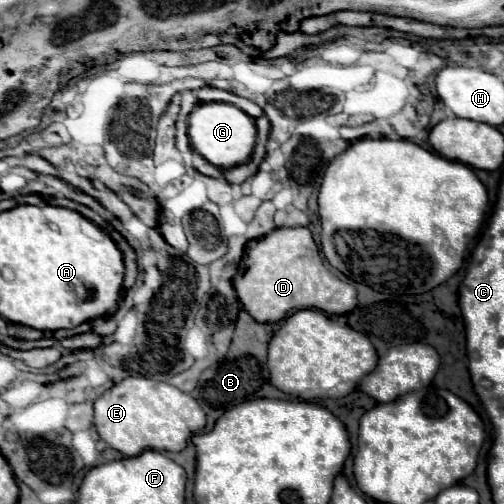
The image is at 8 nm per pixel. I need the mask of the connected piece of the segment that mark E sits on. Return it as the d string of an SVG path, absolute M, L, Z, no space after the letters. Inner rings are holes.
M137 376L117 382L95 400L93 424L99 436L123 456L137 456L143 450L181 452L189 438L205 428L205 412L193 396L181 392L179 388L167 382Z

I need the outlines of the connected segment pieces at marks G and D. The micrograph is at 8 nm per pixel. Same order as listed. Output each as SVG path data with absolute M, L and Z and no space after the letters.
M205 102L197 104L195 110L189 114L189 142L191 148L201 154L205 160L209 160L217 168L233 168L239 164L245 164L253 152L255 146L255 118L245 114L233 104L225 102Z
M277 228L259 240L247 242L233 286L243 308L257 322L279 322L291 310L305 308L317 308L327 314L349 314L357 306L357 290L323 266L309 228Z

